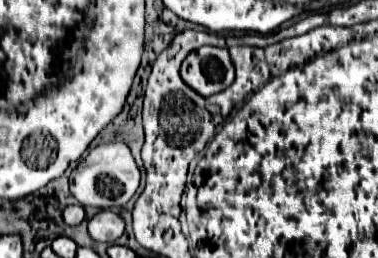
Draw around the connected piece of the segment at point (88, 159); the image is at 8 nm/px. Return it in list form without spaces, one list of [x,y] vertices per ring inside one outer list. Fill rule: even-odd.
[[[107,142],[95,146],[71,172],[69,184],[73,196],[83,206],[95,206],[99,210],[125,206],[139,188],[141,172],[133,160],[133,154],[125,142]]]

